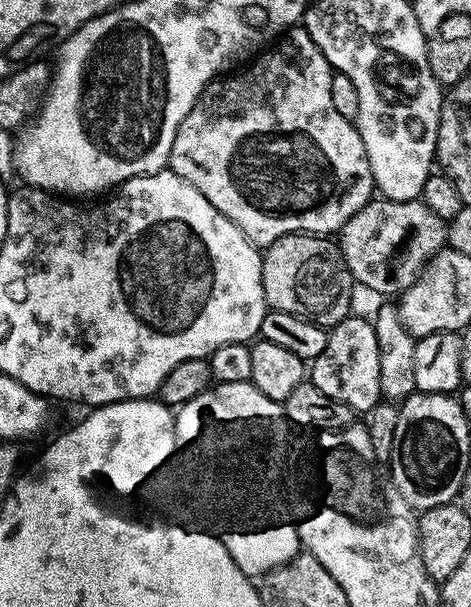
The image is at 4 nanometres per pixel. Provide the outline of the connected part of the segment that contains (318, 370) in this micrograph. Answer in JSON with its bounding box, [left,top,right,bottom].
[310,314,381,414]

